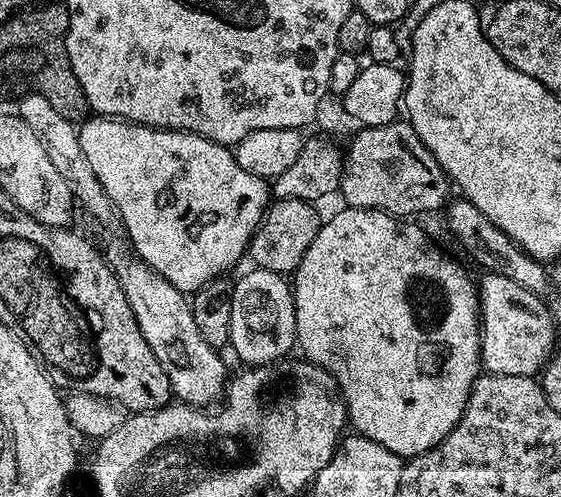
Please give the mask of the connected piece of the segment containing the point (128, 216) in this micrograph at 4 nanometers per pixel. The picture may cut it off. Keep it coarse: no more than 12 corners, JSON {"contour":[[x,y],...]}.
{"contour":[[92,115],[82,155],[185,295],[243,258],[270,185],[196,133]]}

